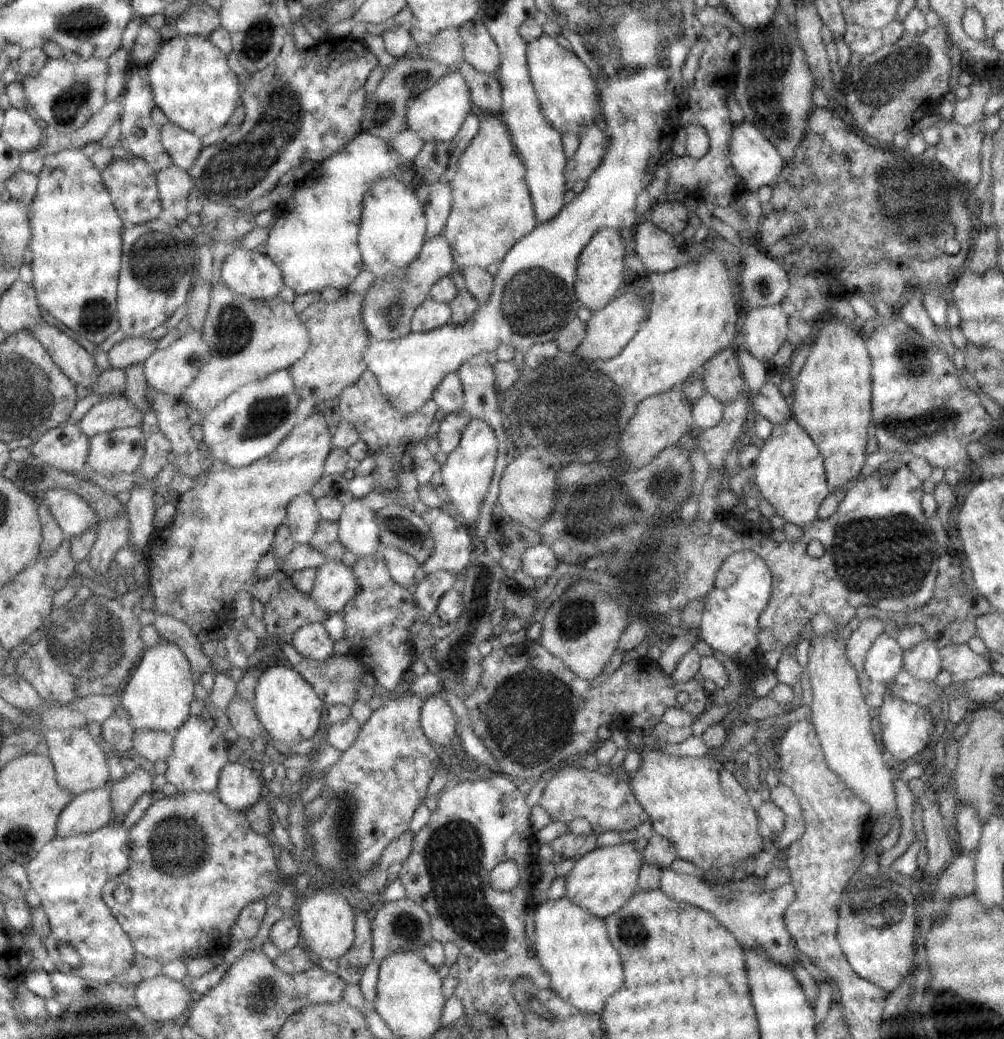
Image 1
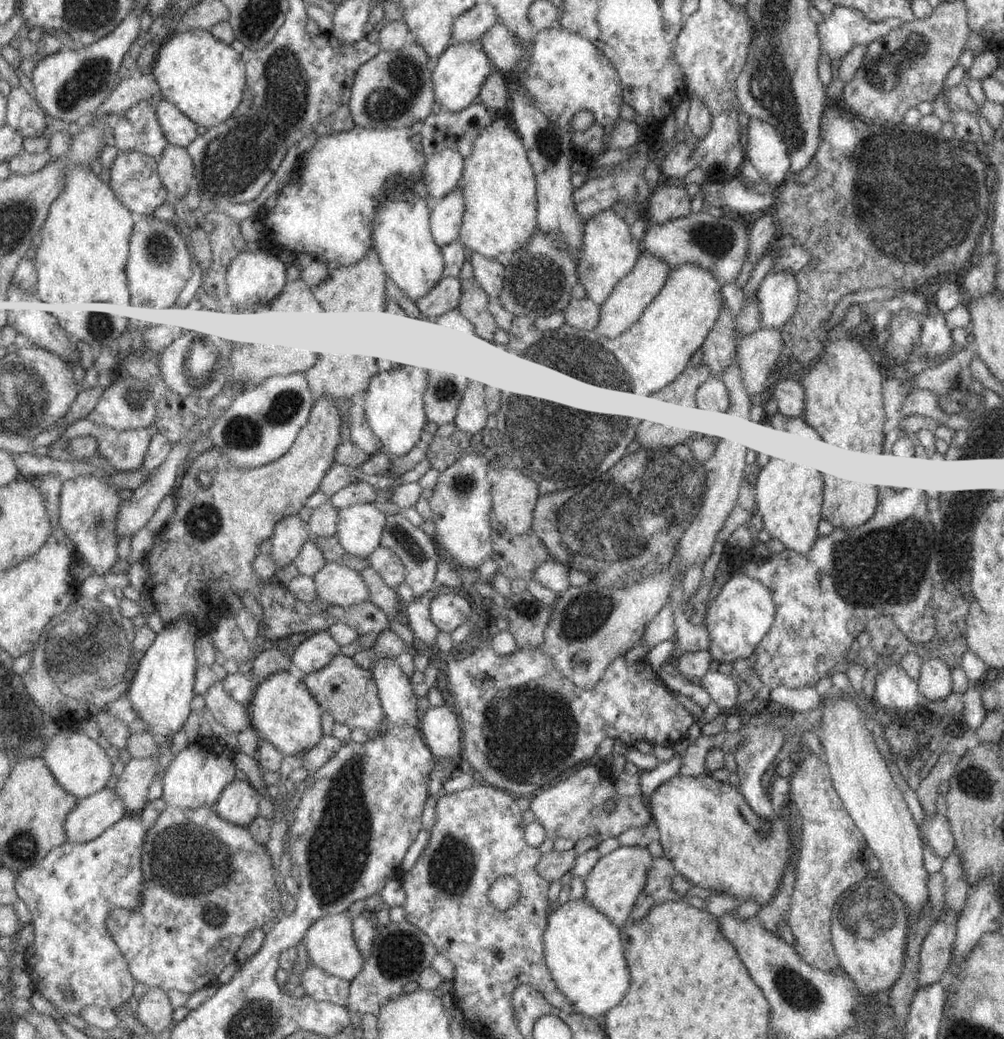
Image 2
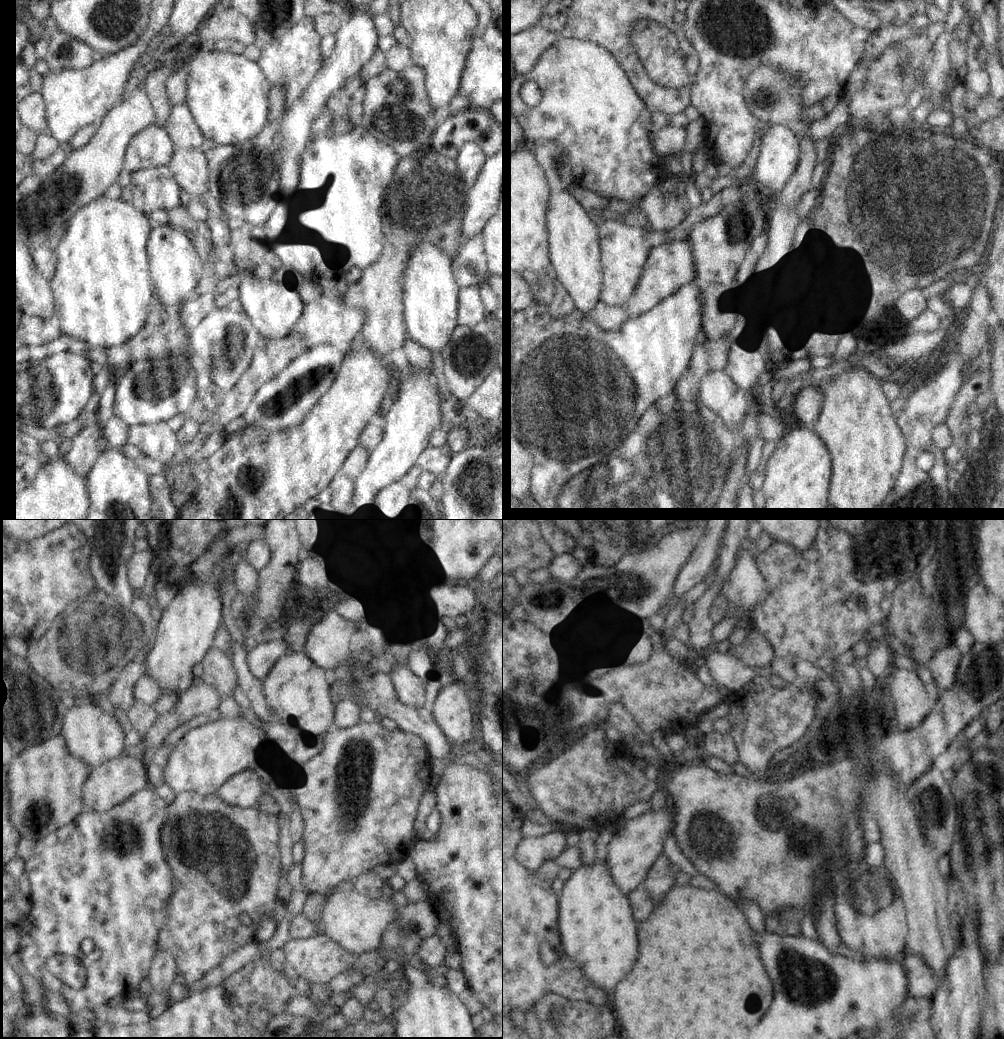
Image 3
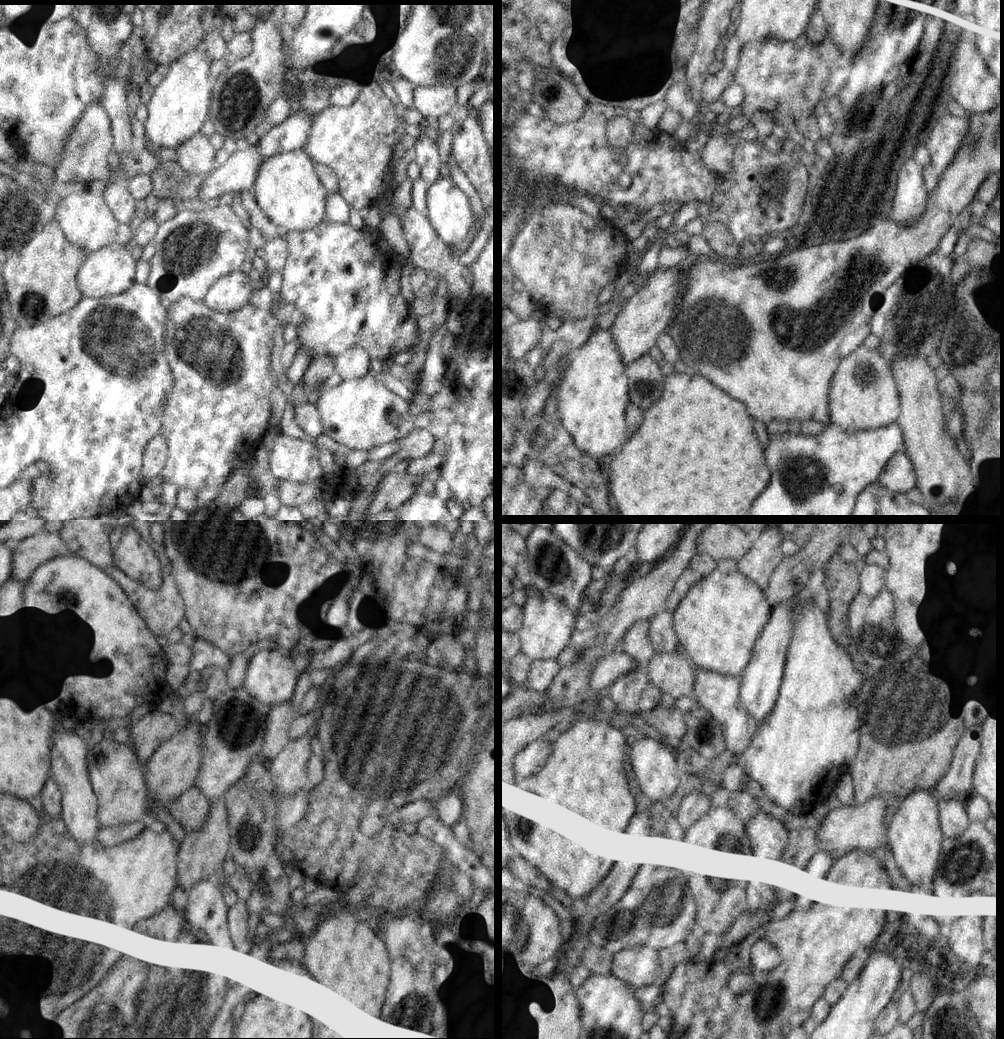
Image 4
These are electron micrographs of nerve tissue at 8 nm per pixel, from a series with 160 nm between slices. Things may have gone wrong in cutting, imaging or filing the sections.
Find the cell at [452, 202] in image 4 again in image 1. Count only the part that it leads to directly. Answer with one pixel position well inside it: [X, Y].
[437, 719]

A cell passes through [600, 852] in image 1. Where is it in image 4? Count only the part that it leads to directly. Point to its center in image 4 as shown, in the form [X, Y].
[634, 330]

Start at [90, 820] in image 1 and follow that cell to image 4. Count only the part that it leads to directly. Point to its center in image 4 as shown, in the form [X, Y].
[109, 272]

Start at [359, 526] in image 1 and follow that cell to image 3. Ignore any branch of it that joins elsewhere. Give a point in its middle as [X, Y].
[389, 504]

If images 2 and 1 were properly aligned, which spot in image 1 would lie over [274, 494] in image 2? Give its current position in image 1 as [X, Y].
[276, 481]

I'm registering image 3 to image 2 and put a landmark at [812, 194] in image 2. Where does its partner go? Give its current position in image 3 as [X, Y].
[817, 196]

